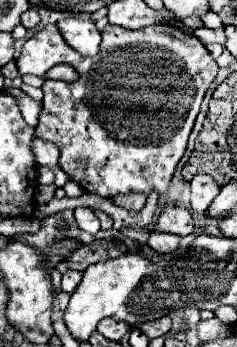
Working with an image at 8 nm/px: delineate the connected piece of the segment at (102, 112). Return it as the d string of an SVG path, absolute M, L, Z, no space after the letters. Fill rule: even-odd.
M47 25L37 35L27 39L27 43L21 47L21 55L17 59L17 69L21 75L29 73L43 77L51 67L59 63L71 65L79 73L79 79L73 83L65 83L59 79L47 79L43 83L41 89L45 97L41 117L35 127L35 137L57 145L59 167L67 173L71 181L79 183L81 189L89 193L97 193L101 197L115 197L119 193L133 191L149 195L151 189L157 189L161 195L165 195L173 171L185 153L187 139L199 113L203 95L217 77L217 63L195 35L175 29L171 25L153 27L153 47L143 47L145 43L143 31L129 31L115 25L107 25L101 31L101 37L103 37L101 51L95 57L83 57L77 51L71 51L71 47L63 43L57 25ZM143 49L153 49L151 51L153 57L147 59L145 55L141 55L147 53Z

